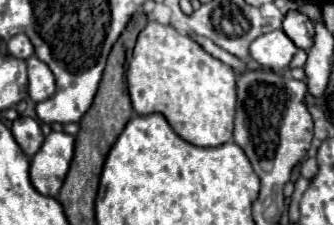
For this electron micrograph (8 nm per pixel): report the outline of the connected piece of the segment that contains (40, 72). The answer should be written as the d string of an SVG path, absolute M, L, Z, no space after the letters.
M37 56L27 58L27 66L29 66L29 96L31 96L31 100L37 104L37 102L51 98L55 94L55 76L49 70L49 66L45 62L41 62Z

